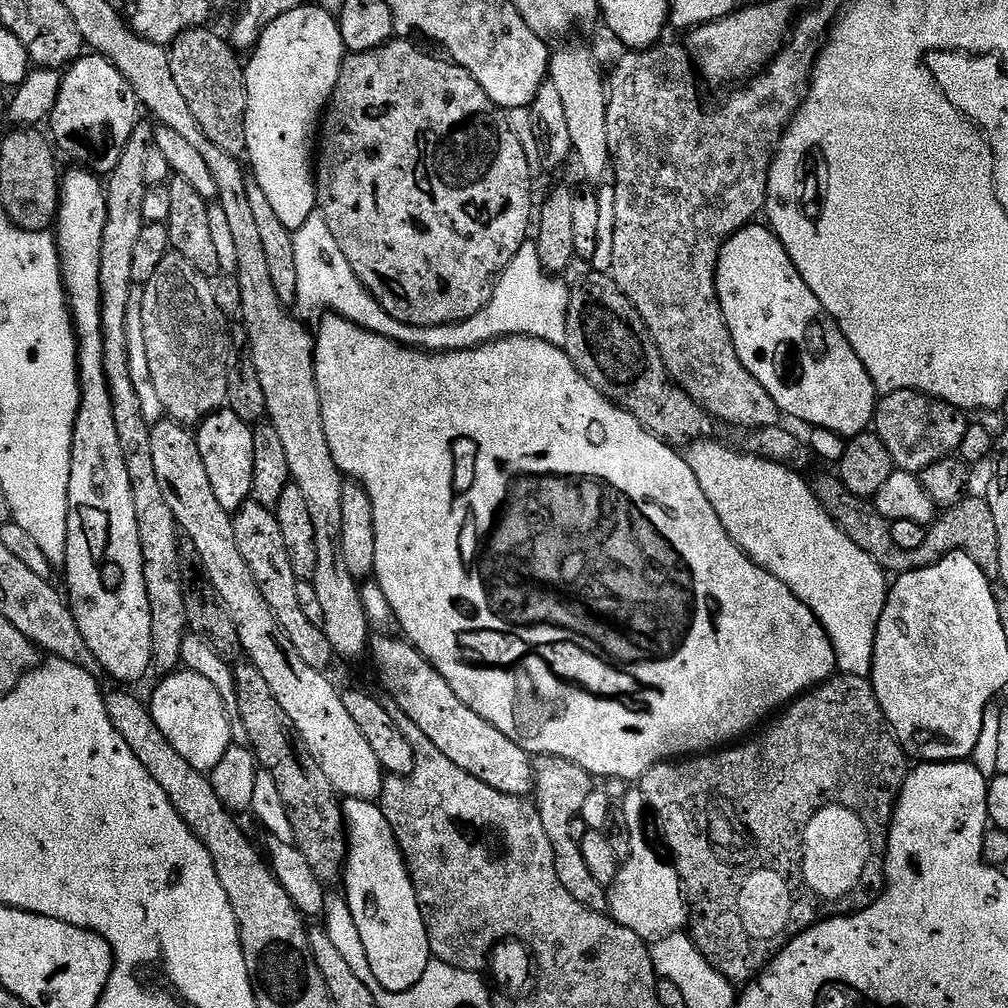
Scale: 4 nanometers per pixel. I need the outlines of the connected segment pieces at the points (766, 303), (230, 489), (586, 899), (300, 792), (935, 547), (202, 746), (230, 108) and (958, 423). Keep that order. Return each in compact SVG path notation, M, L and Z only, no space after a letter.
M753 222L735 232L722 246L716 267L718 312L725 318L737 358L770 394L785 417L793 416L807 426L819 424L819 427L834 431L843 438L858 436L866 428L866 366L862 366L858 354L854 354L850 342L846 342L832 315L824 309L822 302L818 302L814 290L806 286L802 274L798 274L790 254L786 254L775 232L771 227L759 228L758 225Z
M227 410L212 413L201 420L194 435L198 442L198 454L202 454L202 463L210 478L210 487L214 490L214 499L218 506L230 514L240 511L242 505L252 500L254 486L254 434L253 425L242 422L238 414Z
M536 756L532 765L532 787L534 789L534 803L538 814L542 818L542 826L546 830L546 838L550 838L550 846L554 850L554 870L558 870L558 882L586 910L608 912L608 888L590 874L586 867L586 858L582 858L580 844L570 838L570 822L574 822L581 815L586 798L594 790L594 777L582 766L570 762L566 758L557 756Z
M237 663L234 668L238 708L256 763L263 771L274 774L274 782L278 782L278 794L282 794L286 814L290 814L290 826L294 826L294 847L302 850L306 862L310 862L310 870L314 870L322 885L339 885L348 862L348 834L341 797L330 786L326 774L322 774L308 747L300 741L294 722L278 706L278 698L274 698L266 678L258 674L252 663L243 663Z
M824 474L813 479L813 492L819 504L830 514L832 520L847 537L864 553L874 558L881 569L890 574L913 572L916 569L929 568L951 552L964 552L993 582L1000 579L998 566L998 526L994 526L994 514L990 514L990 506L983 495L969 495L958 506L947 509L928 528L928 537L918 550L902 550L890 538L889 521L876 512L875 505L865 497L850 494L837 475Z
M177 670L165 675L164 680L152 692L150 707L158 730L166 734L166 742L194 766L194 770L211 774L214 766L222 762L222 754L231 748L231 718L228 716L226 702L218 689L198 673Z
M192 28L184 32L170 46L170 74L174 74L174 82L182 98L186 98L186 106L190 106L194 118L198 118L198 126L202 126L202 134L218 150L240 158L247 153L246 146L246 82L244 68L239 55L234 53L227 39L210 31L210 28Z
M898 390L879 397L874 431L890 450L893 465L901 472L919 474L926 466L959 453L960 443L970 423L961 409L914 390Z

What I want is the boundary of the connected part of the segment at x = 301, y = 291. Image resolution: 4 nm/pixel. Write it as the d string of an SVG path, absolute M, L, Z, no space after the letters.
M314 214L306 218L306 223L294 233L294 262L298 265L298 290L295 307L301 308L308 316L319 317L328 313L340 316L359 328L403 344L405 348L415 348L429 354L461 352L466 346L464 340L464 324L443 324L419 328L413 324L403 324L396 318L390 318L386 310L365 290L364 283L350 270L350 262L346 262L346 254L338 250L338 242L334 242L334 234L330 234L330 226L326 226L326 218Z

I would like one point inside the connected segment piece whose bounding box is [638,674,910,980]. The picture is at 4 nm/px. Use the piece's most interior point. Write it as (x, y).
(831, 750)

